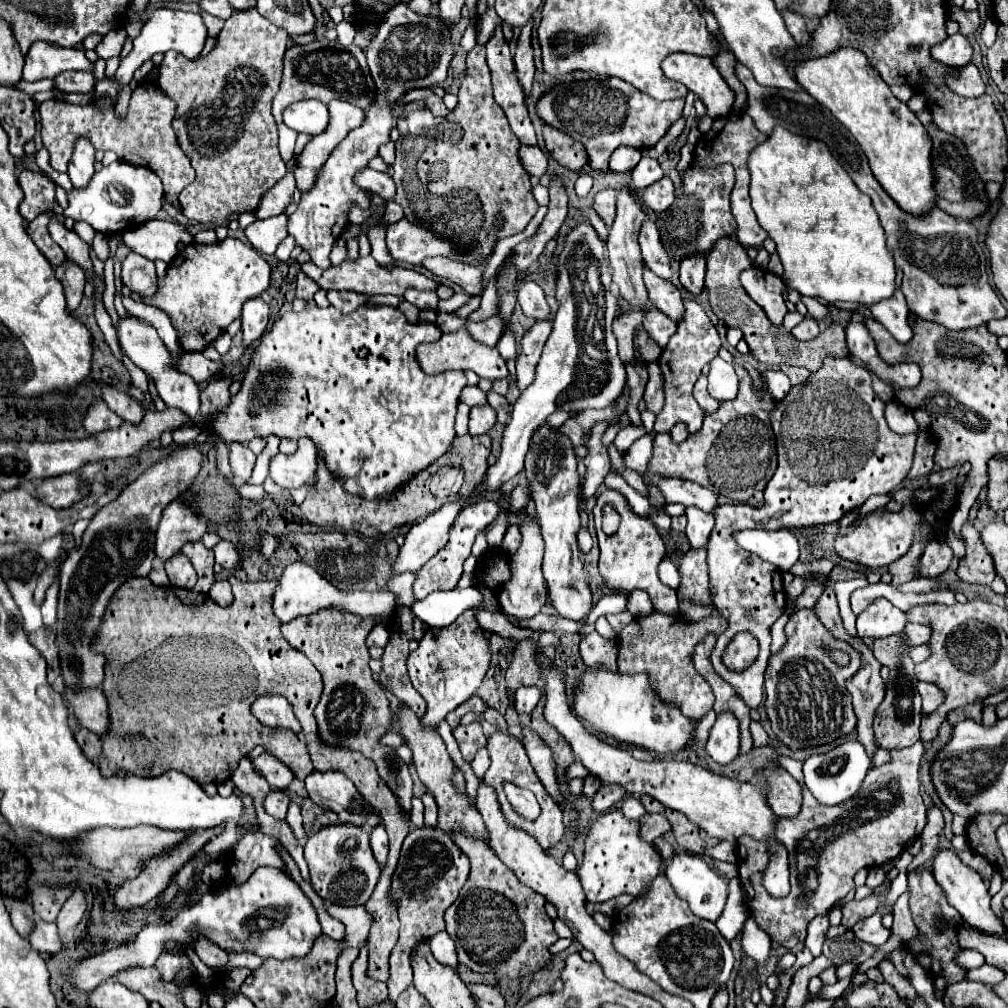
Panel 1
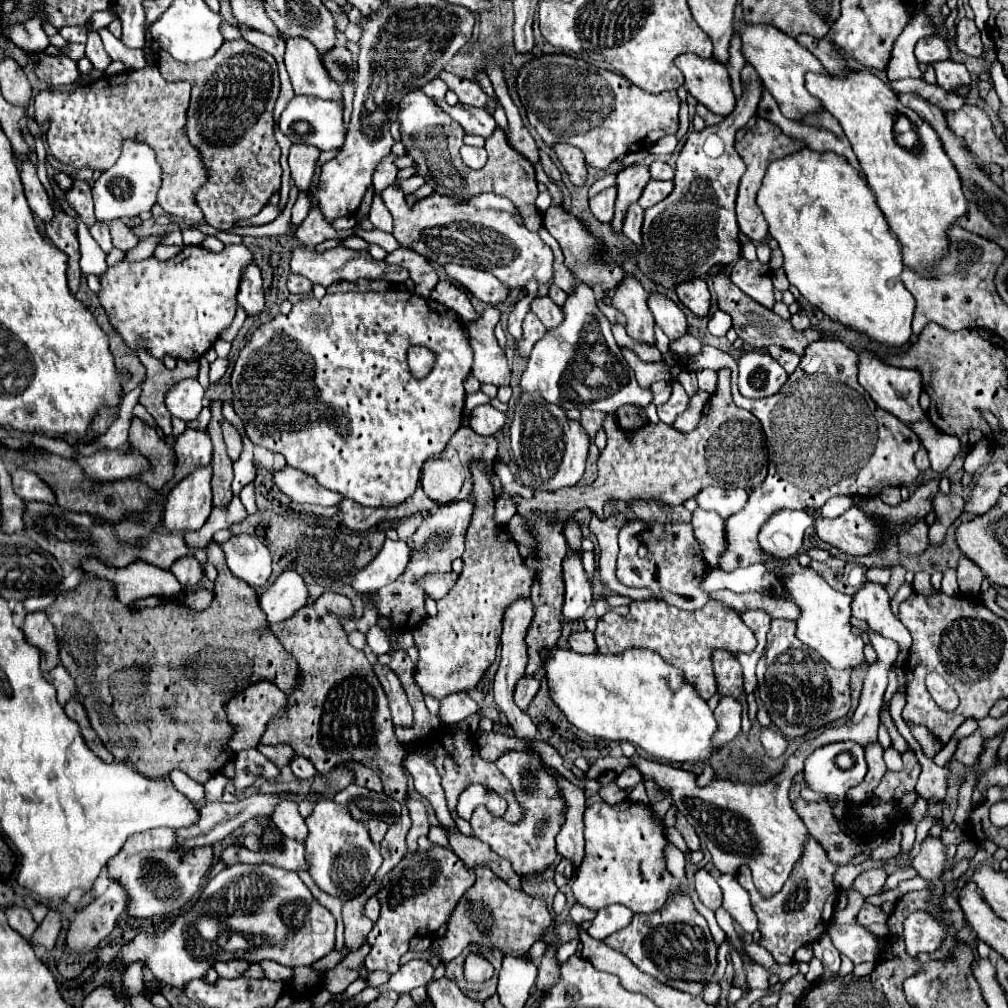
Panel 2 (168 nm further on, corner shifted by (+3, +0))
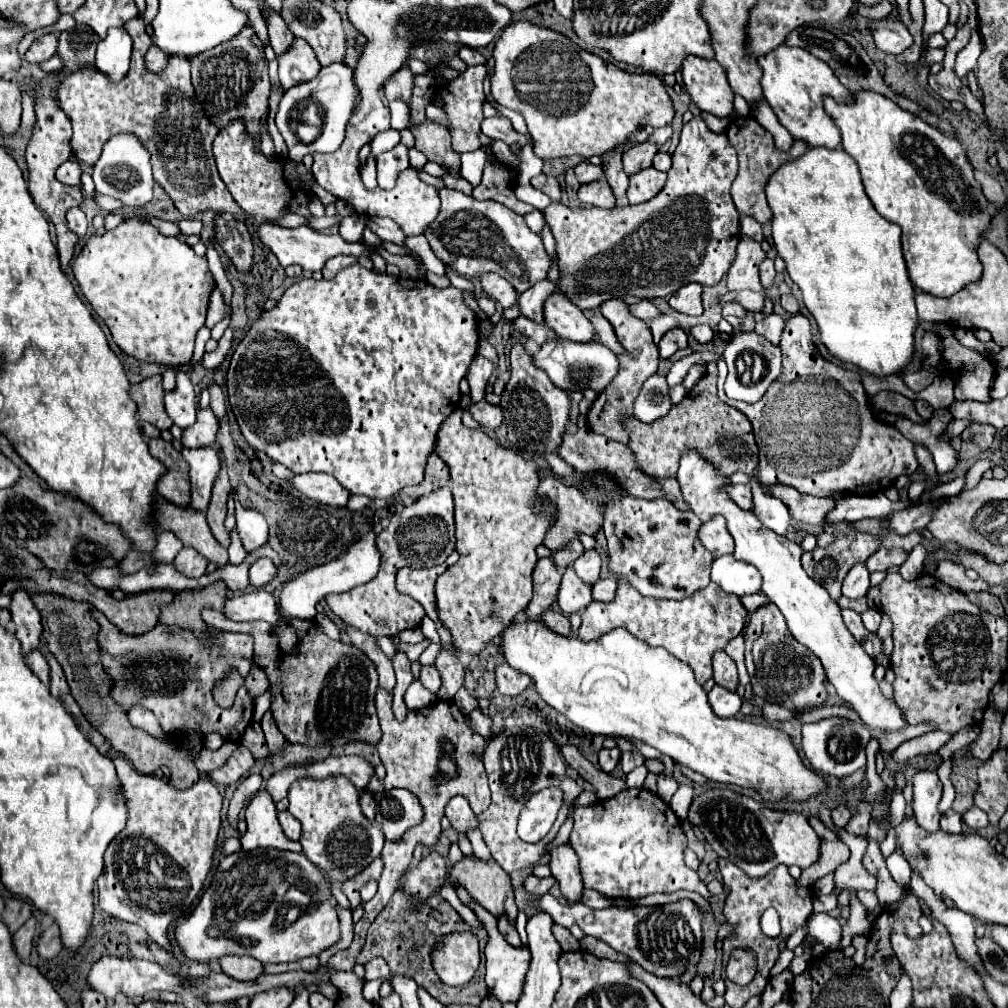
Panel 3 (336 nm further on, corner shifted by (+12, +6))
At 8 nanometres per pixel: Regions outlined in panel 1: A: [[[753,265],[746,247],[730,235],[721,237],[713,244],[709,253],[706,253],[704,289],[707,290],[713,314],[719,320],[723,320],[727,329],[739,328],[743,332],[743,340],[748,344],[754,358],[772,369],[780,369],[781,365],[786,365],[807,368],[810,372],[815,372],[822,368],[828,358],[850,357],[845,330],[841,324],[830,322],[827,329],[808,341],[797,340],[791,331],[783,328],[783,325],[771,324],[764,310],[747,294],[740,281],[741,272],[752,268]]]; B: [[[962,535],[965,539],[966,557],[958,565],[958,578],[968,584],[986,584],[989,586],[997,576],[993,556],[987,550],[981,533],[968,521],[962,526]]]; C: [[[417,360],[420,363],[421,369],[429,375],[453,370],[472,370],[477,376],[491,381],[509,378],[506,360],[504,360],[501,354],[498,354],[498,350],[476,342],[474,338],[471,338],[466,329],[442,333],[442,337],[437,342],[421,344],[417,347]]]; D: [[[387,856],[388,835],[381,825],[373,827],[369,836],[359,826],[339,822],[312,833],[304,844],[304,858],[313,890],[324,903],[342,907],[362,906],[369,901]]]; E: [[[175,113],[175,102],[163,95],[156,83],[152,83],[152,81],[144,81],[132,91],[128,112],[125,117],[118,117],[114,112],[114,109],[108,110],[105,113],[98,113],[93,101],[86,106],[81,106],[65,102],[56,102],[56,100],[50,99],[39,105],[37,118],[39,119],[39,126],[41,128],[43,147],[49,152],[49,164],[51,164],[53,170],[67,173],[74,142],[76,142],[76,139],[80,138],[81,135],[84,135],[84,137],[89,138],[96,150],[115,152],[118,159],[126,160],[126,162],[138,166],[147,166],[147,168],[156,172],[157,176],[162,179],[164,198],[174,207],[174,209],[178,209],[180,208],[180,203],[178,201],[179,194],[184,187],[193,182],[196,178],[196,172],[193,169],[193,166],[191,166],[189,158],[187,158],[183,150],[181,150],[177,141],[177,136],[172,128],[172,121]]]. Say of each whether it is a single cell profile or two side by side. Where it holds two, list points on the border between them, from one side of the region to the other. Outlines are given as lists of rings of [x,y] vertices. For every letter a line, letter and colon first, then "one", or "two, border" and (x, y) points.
A: one
B: one
C: one
D: two, border (370, 836), (370, 849), (380, 867)
E: one

